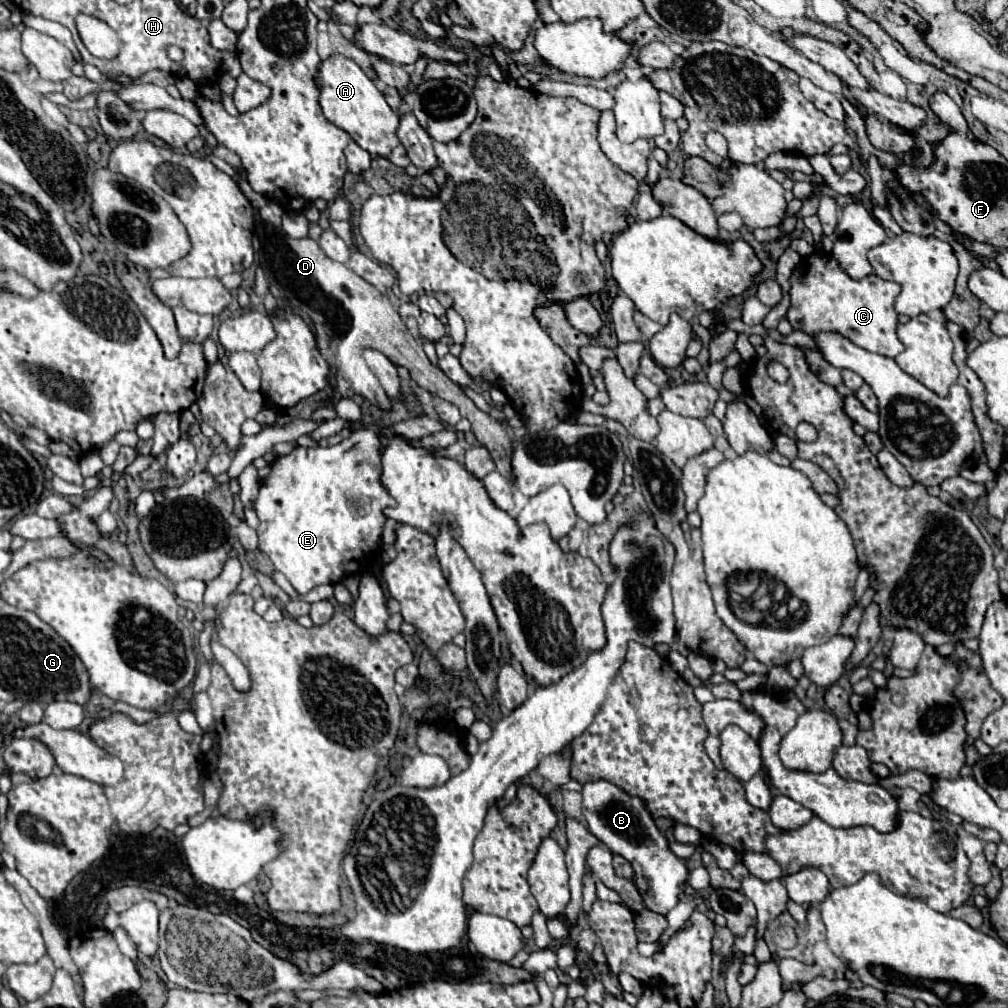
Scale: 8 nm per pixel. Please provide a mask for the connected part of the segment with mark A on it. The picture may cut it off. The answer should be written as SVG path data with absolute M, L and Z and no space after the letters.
M334 55L322 61L316 81L320 85L320 107L324 117L336 127L344 129L362 149L370 155L388 157L394 147L400 145L396 129L398 115L390 109L384 95L376 89L374 81L366 77L366 73L348 57Z

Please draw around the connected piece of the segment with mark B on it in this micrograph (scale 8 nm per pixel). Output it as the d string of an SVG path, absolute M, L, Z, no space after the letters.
M608 781L584 783L582 815L592 835L606 843L612 853L618 853L632 863L636 873L636 887L642 893L644 905L650 911L666 915L678 903L678 893L682 891L682 883L686 883L688 867L684 865L684 859L678 859L668 849L666 837L654 825L642 799L626 795L622 789Z

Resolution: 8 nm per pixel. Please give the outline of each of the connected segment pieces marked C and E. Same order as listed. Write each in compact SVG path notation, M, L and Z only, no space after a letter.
M812 253L792 271L790 309L786 317L794 329L802 329L808 335L834 329L834 333L842 333L842 337L866 351L896 357L904 345L896 335L898 313L894 311L894 297L898 297L898 285L894 281L880 279L876 273L854 281L832 255Z
M356 429L348 439L332 447L296 447L292 453L272 463L268 479L262 481L254 511L260 519L258 547L270 557L276 571L284 573L294 589L304 595L310 589L330 583L336 585L348 575L358 573L362 557L382 551L384 509L396 501L382 489L382 443L372 429Z

